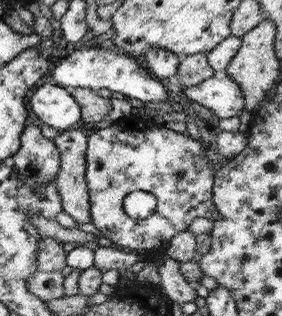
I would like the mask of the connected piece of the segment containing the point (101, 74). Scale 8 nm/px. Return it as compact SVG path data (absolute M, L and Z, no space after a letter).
M106 44L99 49L95 46L81 48L55 62L49 70L49 83L62 86L62 88L68 90L76 88L98 90L104 88L111 92L119 92L124 97L136 99L140 101L140 105L148 103L166 104L168 94L164 91L160 80L153 77L142 66L139 66L135 59Z

